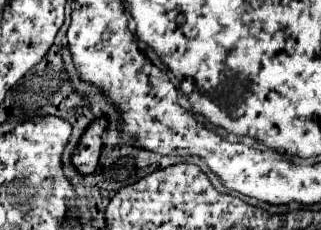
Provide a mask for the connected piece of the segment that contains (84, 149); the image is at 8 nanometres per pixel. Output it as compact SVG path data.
M98 117L82 135L78 149L72 155L72 163L84 175L96 171L98 157L102 153L102 133L108 127L108 117Z

